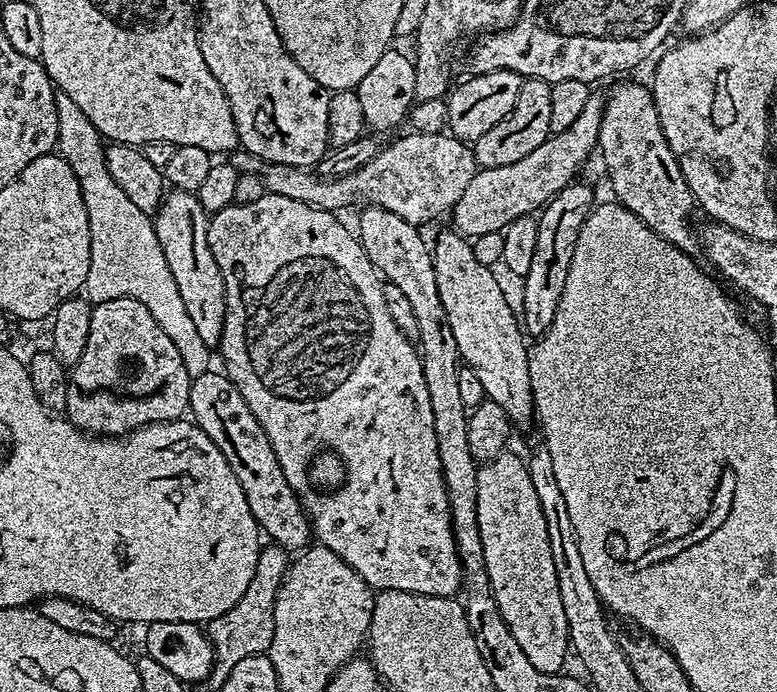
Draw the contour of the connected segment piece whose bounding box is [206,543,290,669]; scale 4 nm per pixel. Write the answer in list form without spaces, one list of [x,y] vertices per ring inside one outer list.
[[[269,543],[261,547],[258,566],[246,594],[226,614],[208,621],[206,635],[214,645],[214,660],[217,665],[224,664],[225,669],[238,666],[242,658],[263,656],[267,653],[270,642],[274,642],[274,602],[278,590],[284,581],[284,575],[290,567],[290,556],[279,544]]]

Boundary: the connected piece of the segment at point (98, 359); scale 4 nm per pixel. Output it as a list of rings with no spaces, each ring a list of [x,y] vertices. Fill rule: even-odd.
[[[110,298],[93,307],[86,350],[68,377],[66,416],[85,434],[97,438],[123,438],[147,424],[181,419],[188,412],[191,385],[192,377],[182,362],[182,354],[178,354],[178,346],[174,346],[170,334],[154,322],[154,314],[134,298]]]

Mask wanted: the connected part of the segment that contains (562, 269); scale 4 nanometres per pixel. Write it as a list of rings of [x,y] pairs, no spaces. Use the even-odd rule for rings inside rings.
[[[580,183],[567,184],[538,213],[538,243],[534,245],[534,259],[530,261],[530,270],[522,278],[524,289],[520,292],[520,304],[518,300],[522,327],[532,338],[539,338],[546,330],[550,330],[554,314],[558,314],[558,302],[562,302],[562,290],[566,286],[566,274],[570,274],[570,258],[574,258],[578,234],[582,234],[582,226],[594,207],[591,186]]]

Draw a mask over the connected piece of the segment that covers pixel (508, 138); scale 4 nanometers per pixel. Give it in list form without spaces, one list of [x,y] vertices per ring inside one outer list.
[[[521,79],[518,98],[514,102],[514,107],[510,109],[510,114],[502,118],[495,126],[490,126],[482,138],[474,142],[476,162],[480,168],[493,168],[494,166],[510,166],[518,162],[521,158],[526,158],[526,154],[538,150],[542,142],[550,135],[550,90],[551,84],[545,80]]]

